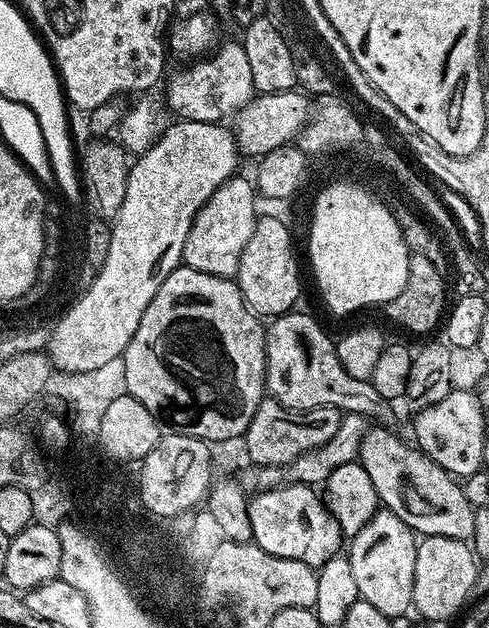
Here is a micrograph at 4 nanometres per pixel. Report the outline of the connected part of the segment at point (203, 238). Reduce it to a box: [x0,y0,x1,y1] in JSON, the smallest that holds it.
[182,175,260,278]

